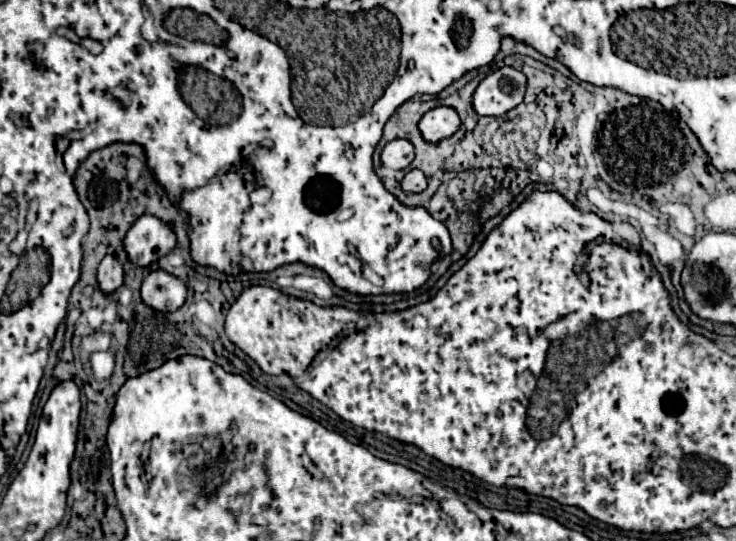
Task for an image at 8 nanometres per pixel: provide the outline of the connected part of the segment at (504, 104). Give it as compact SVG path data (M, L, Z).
M502 67L488 75L474 91L474 109L478 115L504 115L522 103L526 77L514 67Z

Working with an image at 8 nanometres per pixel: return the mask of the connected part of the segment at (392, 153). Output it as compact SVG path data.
M394 139L382 151L382 163L390 169L404 169L414 159L414 147L408 139Z

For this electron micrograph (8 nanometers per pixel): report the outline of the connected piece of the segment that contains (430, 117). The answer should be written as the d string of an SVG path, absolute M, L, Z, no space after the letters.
M436 107L430 109L422 119L420 119L420 131L422 137L430 143L438 143L446 137L452 137L460 129L460 117L456 109L452 107Z

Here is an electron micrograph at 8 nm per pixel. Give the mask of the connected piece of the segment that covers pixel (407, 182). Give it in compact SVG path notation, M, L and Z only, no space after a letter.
M420 169L408 171L406 177L402 179L402 189L406 193L422 193L426 189L426 185L428 185L428 179Z

